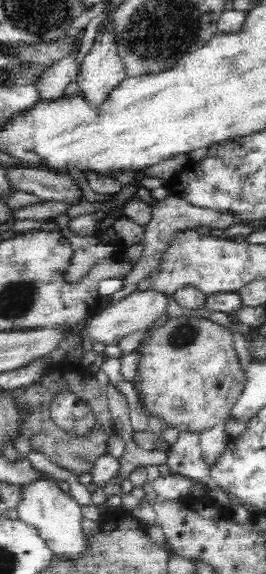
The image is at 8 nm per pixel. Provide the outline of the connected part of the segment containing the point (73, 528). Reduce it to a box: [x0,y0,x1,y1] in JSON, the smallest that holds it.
[16,472,86,558]

